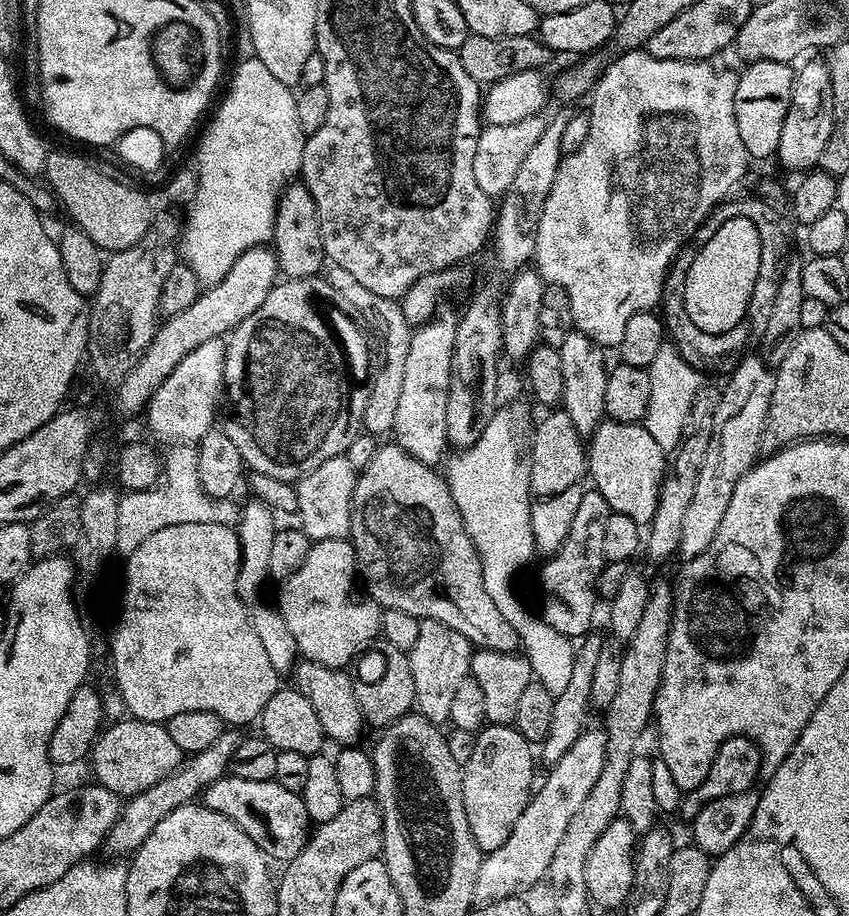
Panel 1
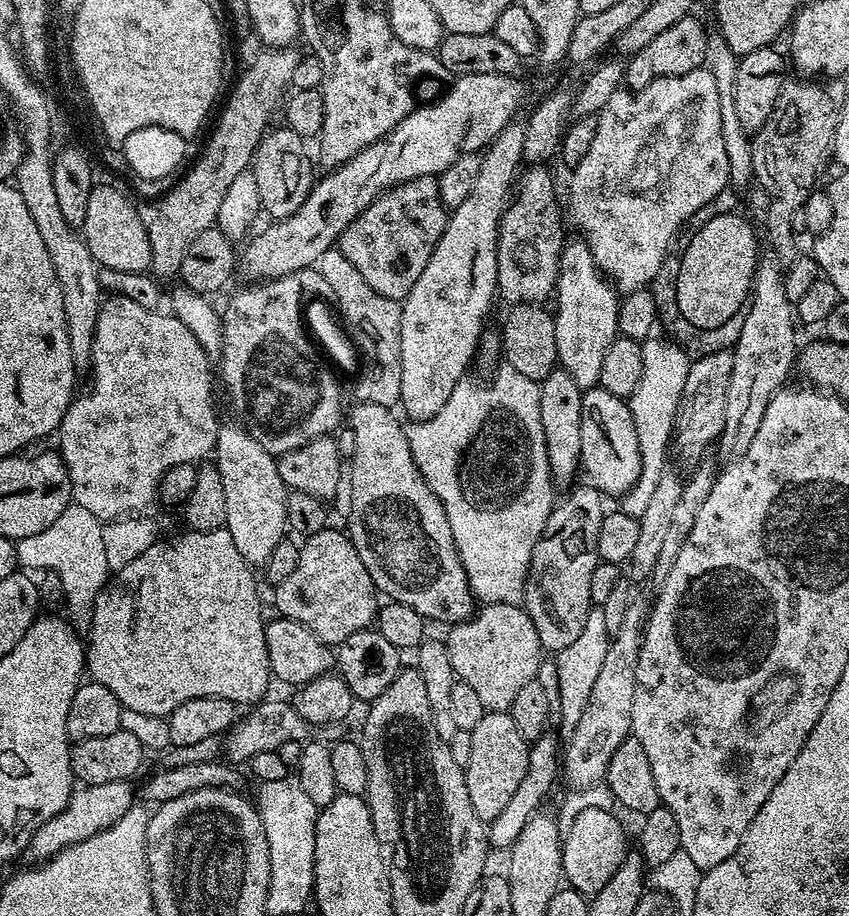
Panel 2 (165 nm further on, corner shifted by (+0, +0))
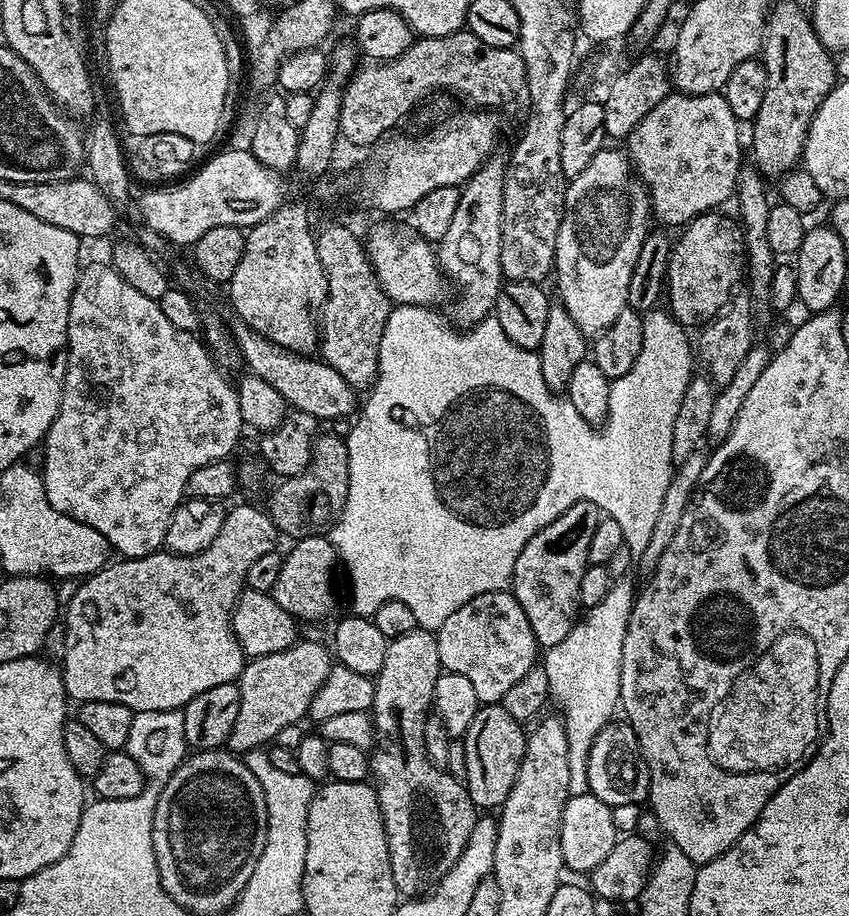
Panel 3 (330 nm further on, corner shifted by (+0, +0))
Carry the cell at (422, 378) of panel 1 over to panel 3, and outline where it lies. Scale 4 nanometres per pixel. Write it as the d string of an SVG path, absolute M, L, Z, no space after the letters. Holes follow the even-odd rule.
M493 154L471 178L464 181L460 188L458 210L454 210L454 222L450 222L446 234L438 241L440 268L450 281L451 287L453 284L454 287L460 288L460 297L457 298L456 305L452 308L453 318L451 317L460 326L481 323L487 317L484 315L487 312L489 315L495 309L496 299L502 287L500 247L502 246L502 190L504 189L505 167L505 157Z

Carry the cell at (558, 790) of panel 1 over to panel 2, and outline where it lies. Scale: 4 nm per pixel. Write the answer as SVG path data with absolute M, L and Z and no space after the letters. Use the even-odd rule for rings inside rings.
M640 594L633 595L630 606L626 609L622 630L611 633L606 659L602 661L590 698L586 701L578 724L567 737L566 747L562 752L562 772L565 777L569 776L573 780L572 784L576 788L599 785L607 777L610 758L614 758L618 746L622 746L624 739L631 733L638 654L640 644L644 641L644 626L649 611L649 601L644 601Z

